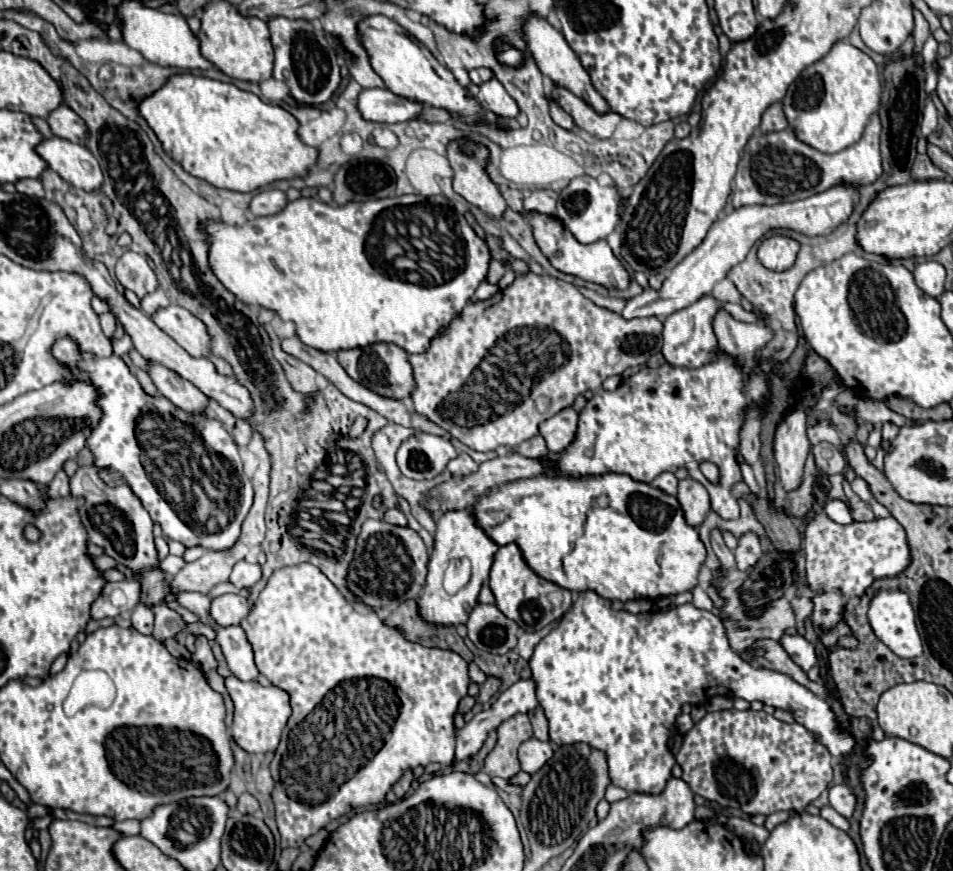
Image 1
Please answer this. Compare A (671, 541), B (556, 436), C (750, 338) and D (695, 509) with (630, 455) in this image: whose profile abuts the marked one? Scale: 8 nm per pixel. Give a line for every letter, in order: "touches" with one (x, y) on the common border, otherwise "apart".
A: touches (604, 473)
B: touches (572, 441)
C: touches (739, 360)
D: touches (705, 489)

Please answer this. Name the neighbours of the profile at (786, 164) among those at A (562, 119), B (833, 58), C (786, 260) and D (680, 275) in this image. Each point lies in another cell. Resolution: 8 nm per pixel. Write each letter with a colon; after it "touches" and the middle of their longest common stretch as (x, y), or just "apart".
A: apart
B: touches (827, 152)
C: apart
D: touches (798, 199)

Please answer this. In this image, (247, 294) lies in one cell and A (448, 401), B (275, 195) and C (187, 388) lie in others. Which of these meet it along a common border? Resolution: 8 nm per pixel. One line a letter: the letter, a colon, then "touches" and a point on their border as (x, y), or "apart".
A: touches (438, 332)
B: touches (271, 214)
C: apart

